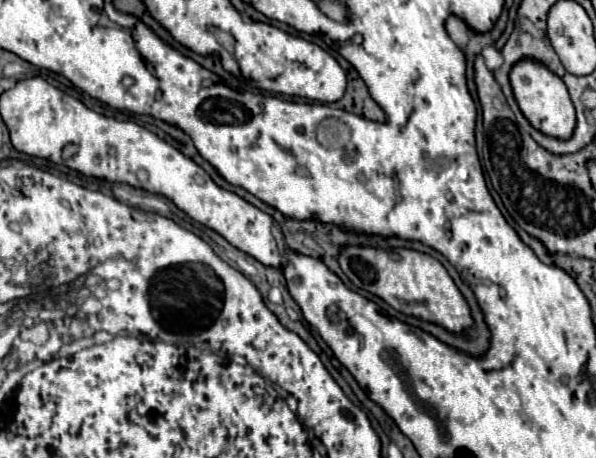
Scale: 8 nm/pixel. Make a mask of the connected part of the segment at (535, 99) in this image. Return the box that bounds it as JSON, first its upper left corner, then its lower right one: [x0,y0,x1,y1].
[510,59,576,137]

